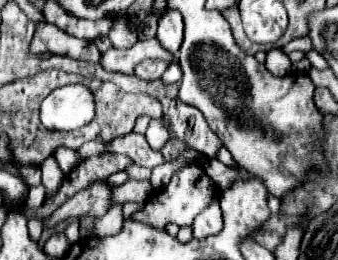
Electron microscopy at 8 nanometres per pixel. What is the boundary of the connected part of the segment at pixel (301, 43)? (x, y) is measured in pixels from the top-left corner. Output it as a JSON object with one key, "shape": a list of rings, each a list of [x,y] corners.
{"shape":[[[306,35],[306,37],[298,37],[298,39],[292,39],[288,45],[284,45],[282,47],[286,53],[292,53],[292,51],[302,51],[302,53],[308,53],[308,51],[312,51],[314,47],[312,47],[312,41],[310,41],[310,37]]]}

